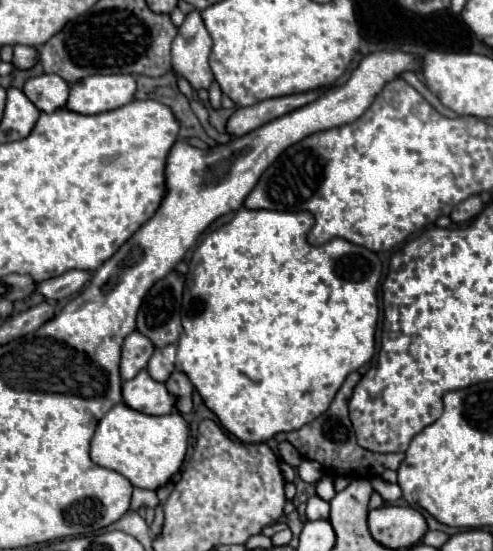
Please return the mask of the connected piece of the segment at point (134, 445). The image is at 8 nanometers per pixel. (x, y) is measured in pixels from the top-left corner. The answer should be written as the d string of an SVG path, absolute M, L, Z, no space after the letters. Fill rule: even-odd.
M119 402L97 424L91 440L91 460L103 468L123 474L137 488L157 490L181 468L187 454L187 438L189 428L179 412L149 416L129 408L125 402Z

